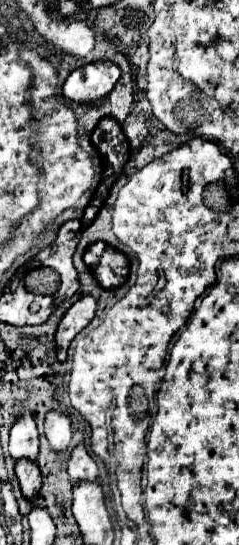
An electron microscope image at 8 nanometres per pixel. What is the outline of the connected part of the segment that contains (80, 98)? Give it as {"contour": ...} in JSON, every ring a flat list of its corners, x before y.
{"contour":[[96,62,74,70,64,86,62,96,78,104,96,104,104,100,120,78,120,68,112,62]]}

